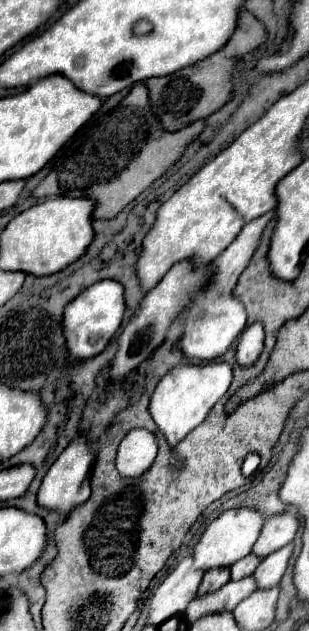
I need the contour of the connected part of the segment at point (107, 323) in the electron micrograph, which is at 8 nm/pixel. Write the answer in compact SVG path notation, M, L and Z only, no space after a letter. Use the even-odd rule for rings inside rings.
M103 280L87 290L83 290L75 300L71 300L65 306L63 312L63 338L65 348L71 364L77 364L81 360L89 360L105 350L111 336L117 332L125 312L125 300L123 300L123 286L115 280Z

